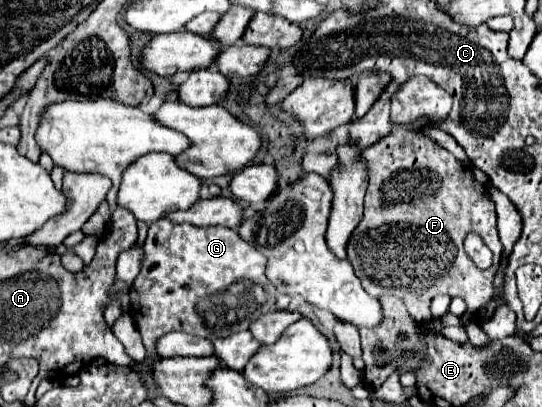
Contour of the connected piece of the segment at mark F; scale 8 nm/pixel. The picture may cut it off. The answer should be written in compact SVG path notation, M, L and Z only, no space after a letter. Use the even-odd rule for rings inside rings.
M413 76L393 98L391 98L391 134L381 138L371 148L363 150L363 158L369 166L369 188L365 194L365 212L361 224L353 230L347 242L347 260L355 268L357 278L367 294L381 298L385 294L399 296L409 314L417 322L429 322L429 304L437 294L459 296L467 302L467 310L479 312L493 298L493 276L501 262L501 242L497 236L497 214L495 204L487 194L487 188L473 178L473 172L459 162L445 148L435 144L423 132L436 128L437 122L447 118L451 112L453 98L449 92L439 88L433 80L425 76ZM428 118L428 124L415 125L415 120ZM469 232L483 238L487 248L493 252L493 266L489 270L479 270L473 260L463 250L463 240Z

